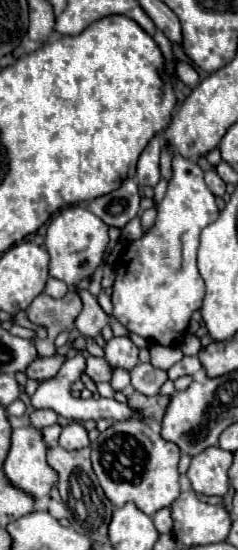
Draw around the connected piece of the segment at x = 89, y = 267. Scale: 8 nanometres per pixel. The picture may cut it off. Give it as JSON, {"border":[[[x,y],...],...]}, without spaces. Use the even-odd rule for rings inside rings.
{"border":[[[67,206],[61,208],[47,226],[45,248],[51,256],[49,276],[65,282],[67,286],[77,286],[83,278],[91,278],[97,266],[103,260],[103,254],[109,246],[109,226],[89,212],[85,206]]]}

